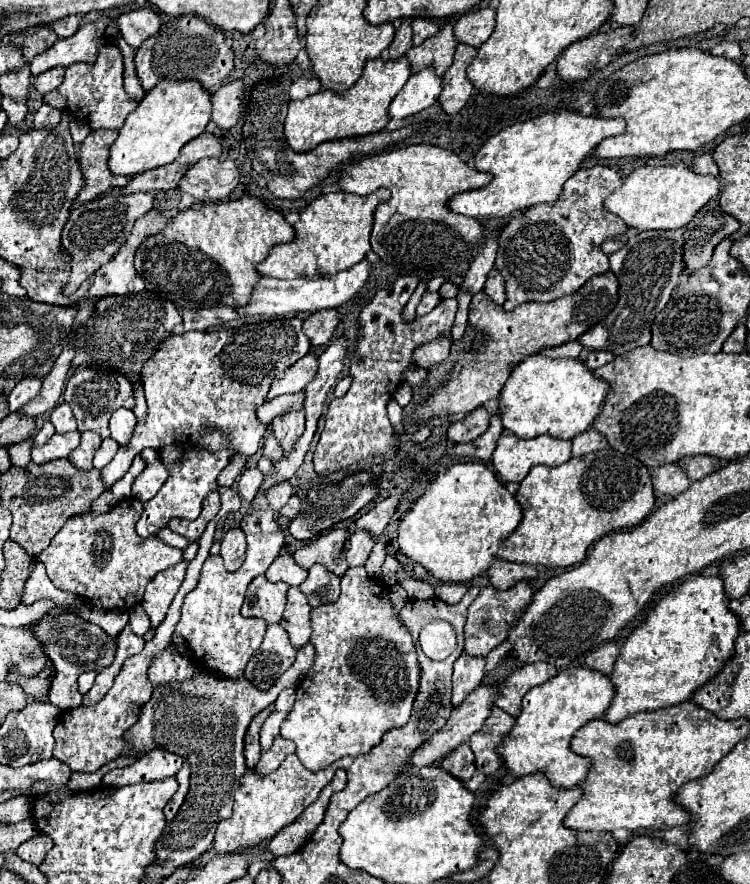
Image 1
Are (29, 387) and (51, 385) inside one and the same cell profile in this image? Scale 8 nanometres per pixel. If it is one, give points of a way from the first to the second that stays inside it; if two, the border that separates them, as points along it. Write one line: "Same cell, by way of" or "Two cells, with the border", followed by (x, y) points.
Two cells, with the border (19, 412), (23, 407), (27, 407), (27, 405), (31, 403), (32, 400), (35, 400), (40, 395), (40, 390), (42, 389), (41, 379)

